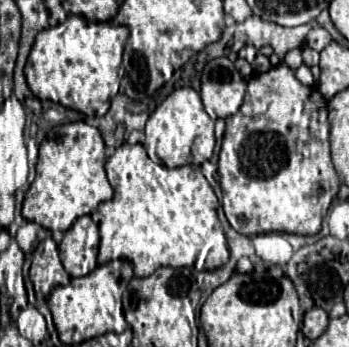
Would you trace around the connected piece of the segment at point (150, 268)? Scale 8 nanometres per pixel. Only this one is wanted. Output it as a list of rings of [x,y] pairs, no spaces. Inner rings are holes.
[[[123,143],[107,159],[105,171],[115,195],[91,214],[100,234],[98,264],[127,259],[133,265],[135,277],[149,277],[163,265],[195,267],[199,261],[201,271],[215,270],[227,263],[227,237],[217,219],[219,201],[199,167],[183,165],[169,169],[153,163],[143,145]]]

